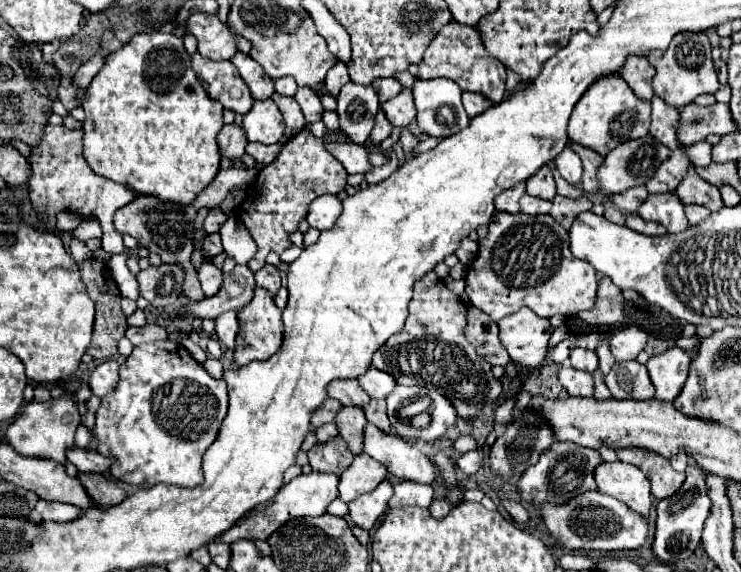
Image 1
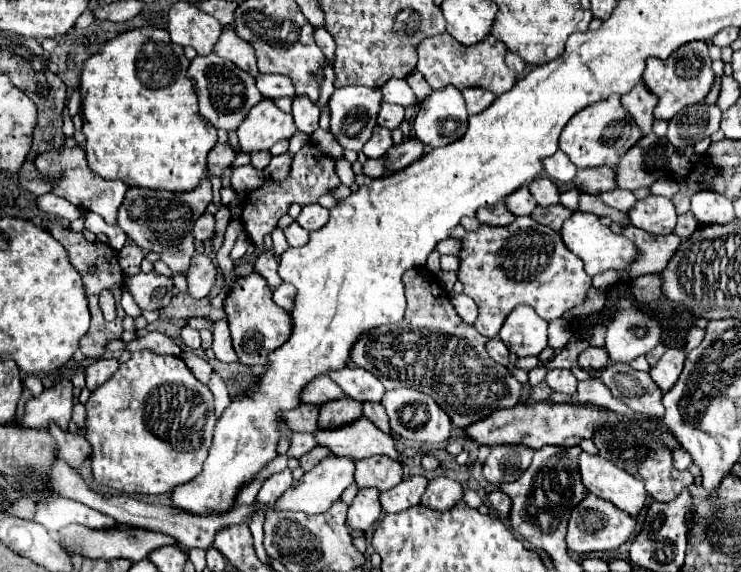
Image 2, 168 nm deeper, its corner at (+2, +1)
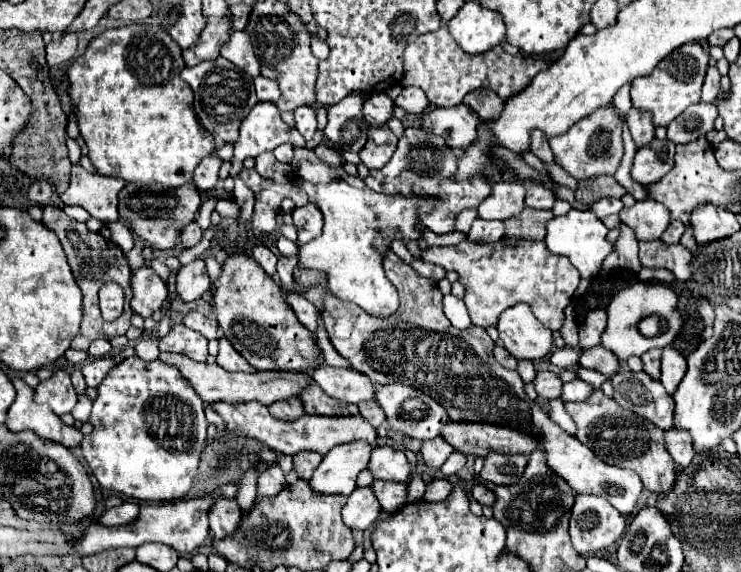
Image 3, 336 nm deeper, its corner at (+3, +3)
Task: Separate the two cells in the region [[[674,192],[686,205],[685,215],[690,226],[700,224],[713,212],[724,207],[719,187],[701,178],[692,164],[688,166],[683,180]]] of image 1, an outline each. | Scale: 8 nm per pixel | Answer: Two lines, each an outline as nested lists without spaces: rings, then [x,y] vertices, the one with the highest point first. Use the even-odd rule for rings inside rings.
[[[692,164],[688,166],[683,180],[674,192],[685,205],[703,205],[711,213],[717,212],[717,210],[724,207],[719,187],[701,178],[696,167]]]
[[[687,204],[684,209],[690,226],[700,224],[701,221],[706,220],[706,218],[712,214],[711,211],[708,211],[703,205]]]

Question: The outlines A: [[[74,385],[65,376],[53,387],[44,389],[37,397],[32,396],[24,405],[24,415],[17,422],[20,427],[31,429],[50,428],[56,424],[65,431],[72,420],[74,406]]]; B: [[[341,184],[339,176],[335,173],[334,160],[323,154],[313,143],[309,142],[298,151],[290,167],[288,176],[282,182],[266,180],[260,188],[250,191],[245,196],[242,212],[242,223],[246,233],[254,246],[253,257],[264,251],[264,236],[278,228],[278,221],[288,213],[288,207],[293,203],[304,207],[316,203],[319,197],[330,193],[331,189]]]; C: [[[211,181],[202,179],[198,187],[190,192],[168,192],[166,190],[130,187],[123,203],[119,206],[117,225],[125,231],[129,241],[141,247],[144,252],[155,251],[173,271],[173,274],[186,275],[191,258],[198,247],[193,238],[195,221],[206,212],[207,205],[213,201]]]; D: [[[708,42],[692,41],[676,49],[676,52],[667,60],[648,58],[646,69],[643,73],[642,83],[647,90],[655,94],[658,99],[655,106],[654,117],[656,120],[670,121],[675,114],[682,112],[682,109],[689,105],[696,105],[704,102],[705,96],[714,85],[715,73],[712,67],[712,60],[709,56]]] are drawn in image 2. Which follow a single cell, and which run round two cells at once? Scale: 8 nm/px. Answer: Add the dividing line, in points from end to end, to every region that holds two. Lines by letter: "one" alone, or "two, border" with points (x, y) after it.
A: one
B: one
C: one
D: one

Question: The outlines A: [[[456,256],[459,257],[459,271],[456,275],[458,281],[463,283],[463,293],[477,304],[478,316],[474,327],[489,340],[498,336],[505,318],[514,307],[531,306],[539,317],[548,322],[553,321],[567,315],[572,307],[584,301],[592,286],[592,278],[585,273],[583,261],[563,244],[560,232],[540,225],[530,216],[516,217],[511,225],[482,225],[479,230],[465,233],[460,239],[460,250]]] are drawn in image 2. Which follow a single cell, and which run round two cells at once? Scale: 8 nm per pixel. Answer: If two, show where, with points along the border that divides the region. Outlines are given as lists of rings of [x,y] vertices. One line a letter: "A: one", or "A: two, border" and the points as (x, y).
A: one

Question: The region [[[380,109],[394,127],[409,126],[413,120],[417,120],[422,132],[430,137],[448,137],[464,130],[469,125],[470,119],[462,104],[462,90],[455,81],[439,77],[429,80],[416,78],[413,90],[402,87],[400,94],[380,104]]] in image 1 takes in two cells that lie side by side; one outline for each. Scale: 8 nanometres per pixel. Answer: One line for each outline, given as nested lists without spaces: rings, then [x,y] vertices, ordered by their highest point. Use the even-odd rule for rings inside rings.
[[[439,77],[429,80],[416,78],[413,84],[412,98],[416,109],[416,120],[422,132],[430,137],[448,137],[464,130],[470,119],[462,104],[462,90],[455,81]]]
[[[402,87],[400,94],[380,104],[380,109],[394,127],[408,127],[416,119],[415,104],[409,88]]]

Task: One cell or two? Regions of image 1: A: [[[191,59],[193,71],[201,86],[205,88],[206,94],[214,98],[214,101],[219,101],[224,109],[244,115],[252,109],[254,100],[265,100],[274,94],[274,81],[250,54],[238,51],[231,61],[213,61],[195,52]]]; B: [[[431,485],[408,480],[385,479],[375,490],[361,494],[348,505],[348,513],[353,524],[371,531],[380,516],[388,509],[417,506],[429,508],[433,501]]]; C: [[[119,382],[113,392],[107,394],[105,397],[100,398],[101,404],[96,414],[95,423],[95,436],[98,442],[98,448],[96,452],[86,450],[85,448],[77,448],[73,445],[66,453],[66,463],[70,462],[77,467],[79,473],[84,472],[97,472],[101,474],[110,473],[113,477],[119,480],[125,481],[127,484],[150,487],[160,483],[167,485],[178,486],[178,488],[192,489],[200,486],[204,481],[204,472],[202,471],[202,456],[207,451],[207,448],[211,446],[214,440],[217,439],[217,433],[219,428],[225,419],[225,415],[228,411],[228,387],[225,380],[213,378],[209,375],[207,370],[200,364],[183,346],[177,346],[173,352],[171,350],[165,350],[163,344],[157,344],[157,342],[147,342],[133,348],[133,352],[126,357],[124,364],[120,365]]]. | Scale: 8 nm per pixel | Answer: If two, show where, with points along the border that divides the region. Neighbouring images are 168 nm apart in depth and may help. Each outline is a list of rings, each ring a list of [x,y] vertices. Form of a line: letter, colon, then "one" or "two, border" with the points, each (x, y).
A: two, border (231, 61), (243, 80), (254, 99)
B: two, border (393, 480), (392, 496), (387, 502), (389, 508)
C: two, border (97, 451), (114, 459), (109, 467), (110, 472)

